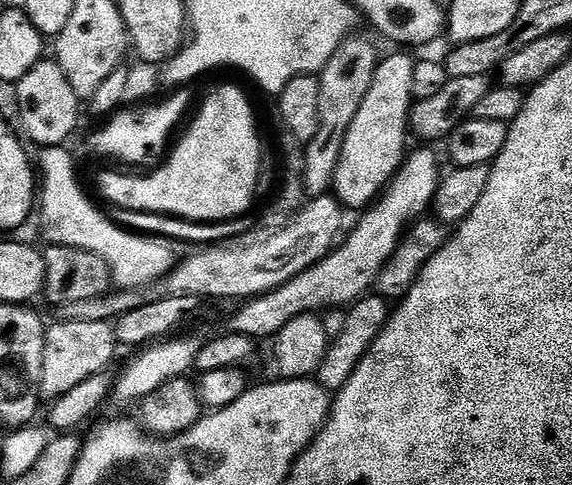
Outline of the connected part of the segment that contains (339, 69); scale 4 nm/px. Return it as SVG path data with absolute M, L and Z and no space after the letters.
M349 36L333 52L329 64L318 75L321 88L321 124L317 136L305 143L305 188L311 198L320 198L333 187L333 176L337 172L337 160L341 160L341 148L345 145L345 136L349 124L357 117L357 111L369 93L369 84L373 84L375 69L379 67L381 54L367 38Z

